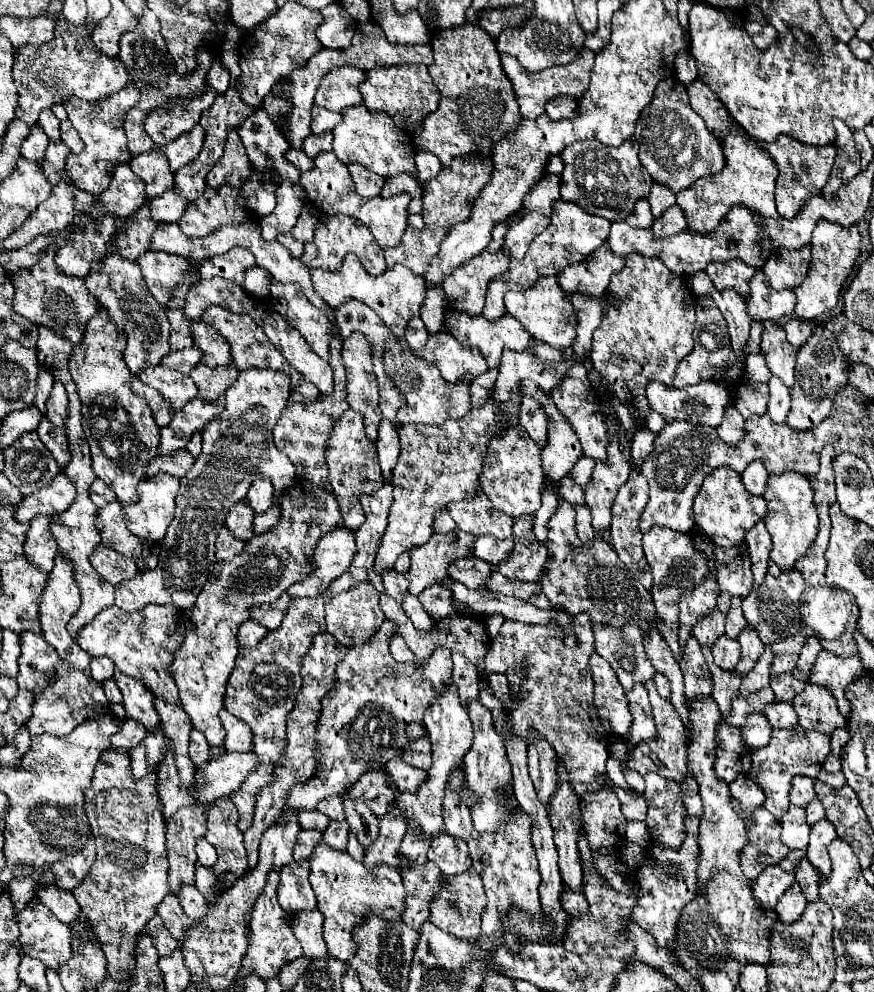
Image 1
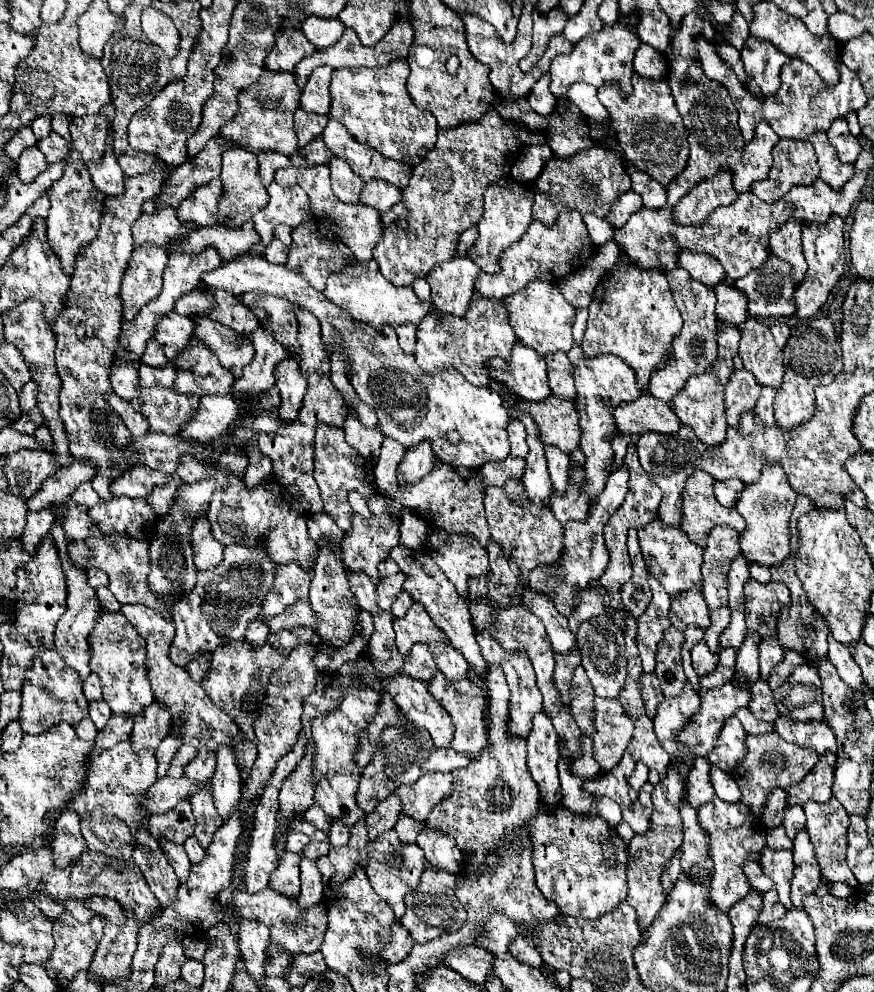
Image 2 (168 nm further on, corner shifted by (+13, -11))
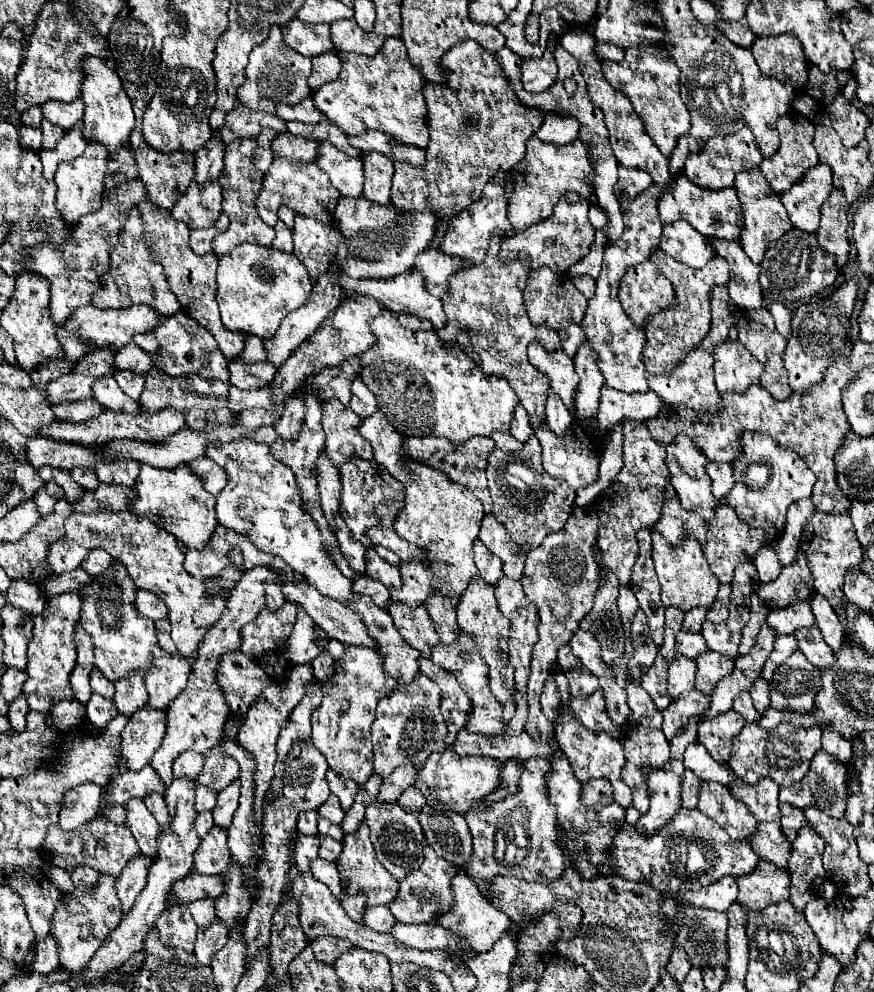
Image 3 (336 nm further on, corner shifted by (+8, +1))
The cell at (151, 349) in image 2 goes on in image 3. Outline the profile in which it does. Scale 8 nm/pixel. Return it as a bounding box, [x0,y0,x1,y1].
[132,332,158,354]

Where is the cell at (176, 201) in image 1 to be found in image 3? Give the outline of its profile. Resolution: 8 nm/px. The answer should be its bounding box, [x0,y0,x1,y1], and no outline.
[220,108,286,142]

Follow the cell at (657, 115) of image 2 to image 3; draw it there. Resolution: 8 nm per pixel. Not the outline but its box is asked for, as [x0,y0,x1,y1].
[602,46,690,156]

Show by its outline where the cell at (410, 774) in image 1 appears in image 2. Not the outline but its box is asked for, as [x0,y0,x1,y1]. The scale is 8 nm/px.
[401,774,451,820]

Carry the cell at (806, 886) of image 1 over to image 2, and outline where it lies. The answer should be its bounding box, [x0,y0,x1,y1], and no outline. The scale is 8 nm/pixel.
[761,848,793,910]

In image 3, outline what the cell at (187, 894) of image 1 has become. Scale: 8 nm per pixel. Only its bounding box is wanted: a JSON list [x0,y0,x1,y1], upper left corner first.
[126,800,162,858]

